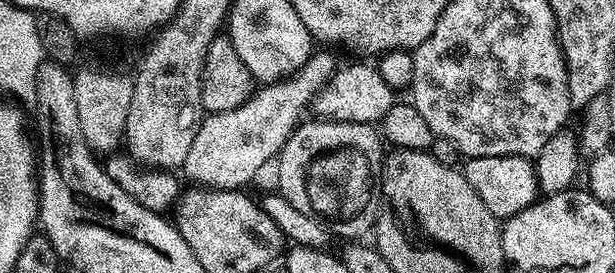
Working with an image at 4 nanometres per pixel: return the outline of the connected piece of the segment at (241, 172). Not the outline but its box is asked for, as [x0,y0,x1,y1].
[182,52,338,190]

